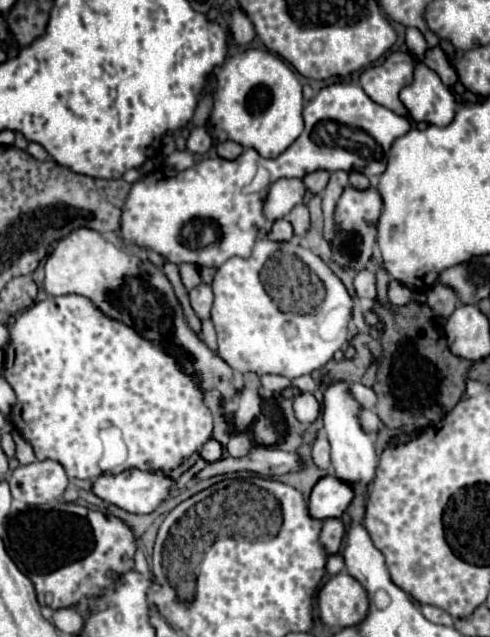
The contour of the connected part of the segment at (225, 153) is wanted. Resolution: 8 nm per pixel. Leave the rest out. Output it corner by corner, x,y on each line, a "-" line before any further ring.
232,140
220,142
216,148
218,148
218,156
222,156
222,158
226,158
226,160
236,158
236,156
238,156
238,154
242,154
242,150
244,150
238,142
232,142

